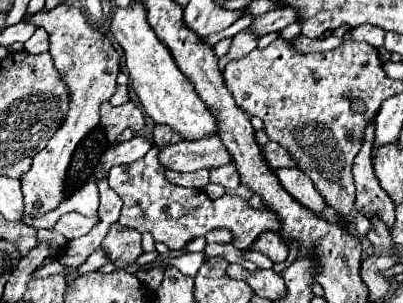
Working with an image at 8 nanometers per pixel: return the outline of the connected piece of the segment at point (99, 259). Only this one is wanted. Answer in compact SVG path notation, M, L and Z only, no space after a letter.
M99 247L93 254L89 256L89 258L87 258L83 264L79 266L77 270L79 275L81 275L88 272L97 271L101 268L101 266L104 266L108 263L112 262L108 260L107 255L102 247Z

